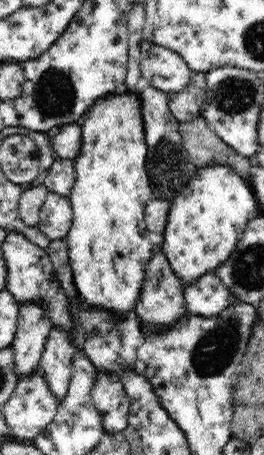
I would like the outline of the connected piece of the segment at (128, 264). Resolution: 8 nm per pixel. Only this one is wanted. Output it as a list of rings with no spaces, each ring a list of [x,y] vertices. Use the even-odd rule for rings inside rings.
[[[120,89],[97,99],[80,120],[82,146],[75,162],[76,180],[69,194],[73,224],[66,236],[73,279],[80,299],[88,307],[108,309],[114,315],[134,311],[140,298],[146,263],[152,258],[152,242],[145,222],[145,206],[154,199],[146,173],[146,133],[142,99],[136,91]]]

